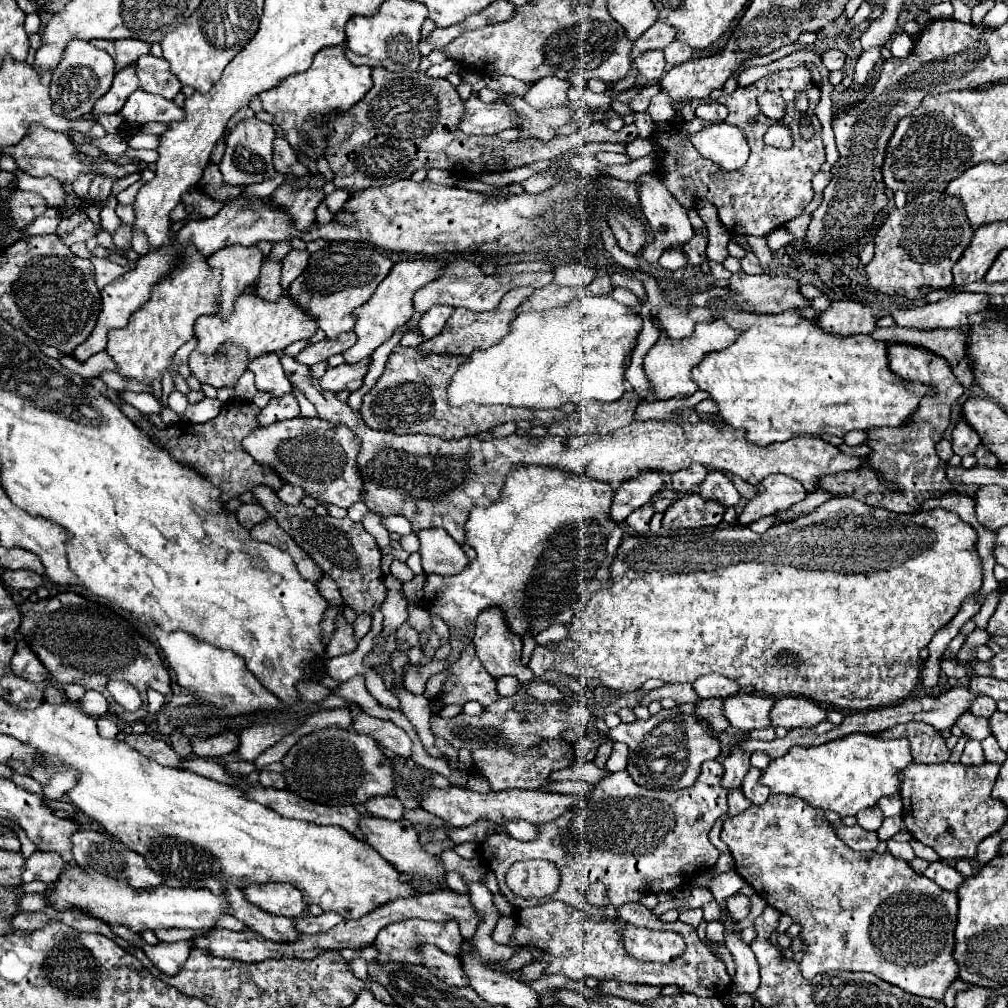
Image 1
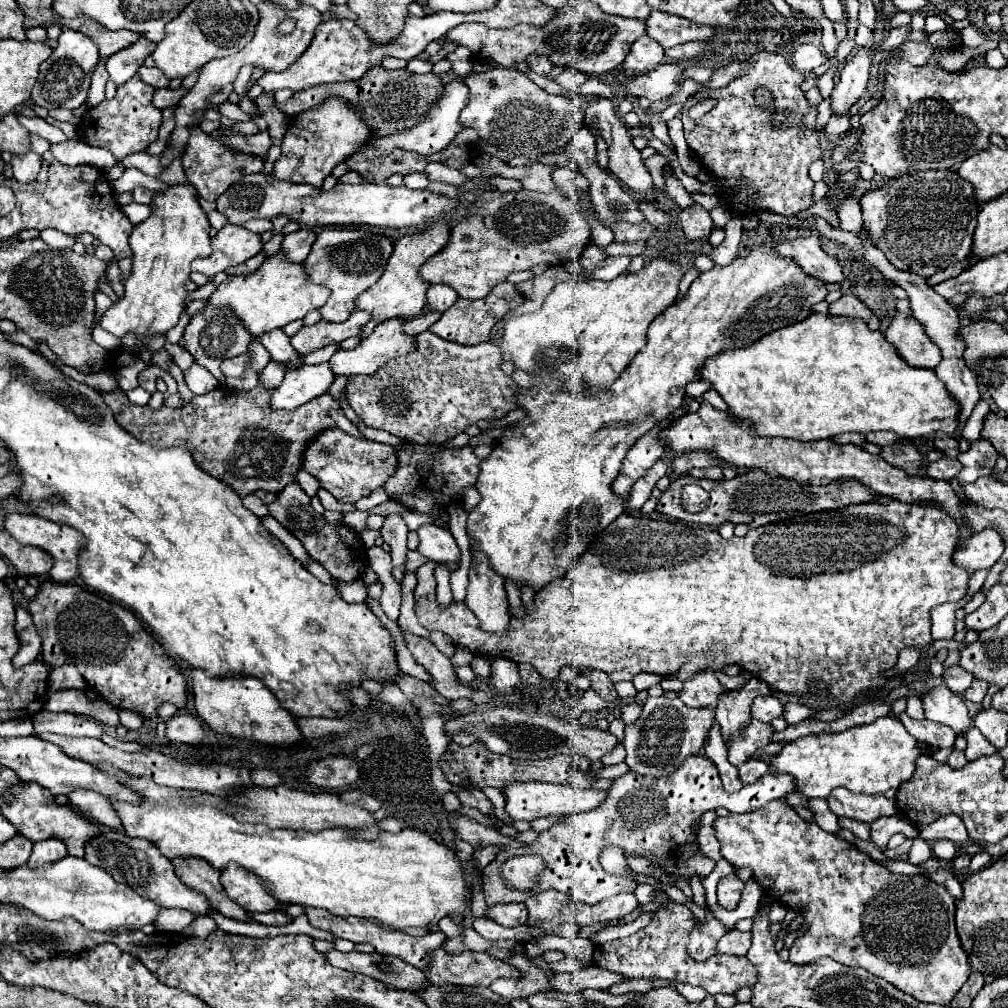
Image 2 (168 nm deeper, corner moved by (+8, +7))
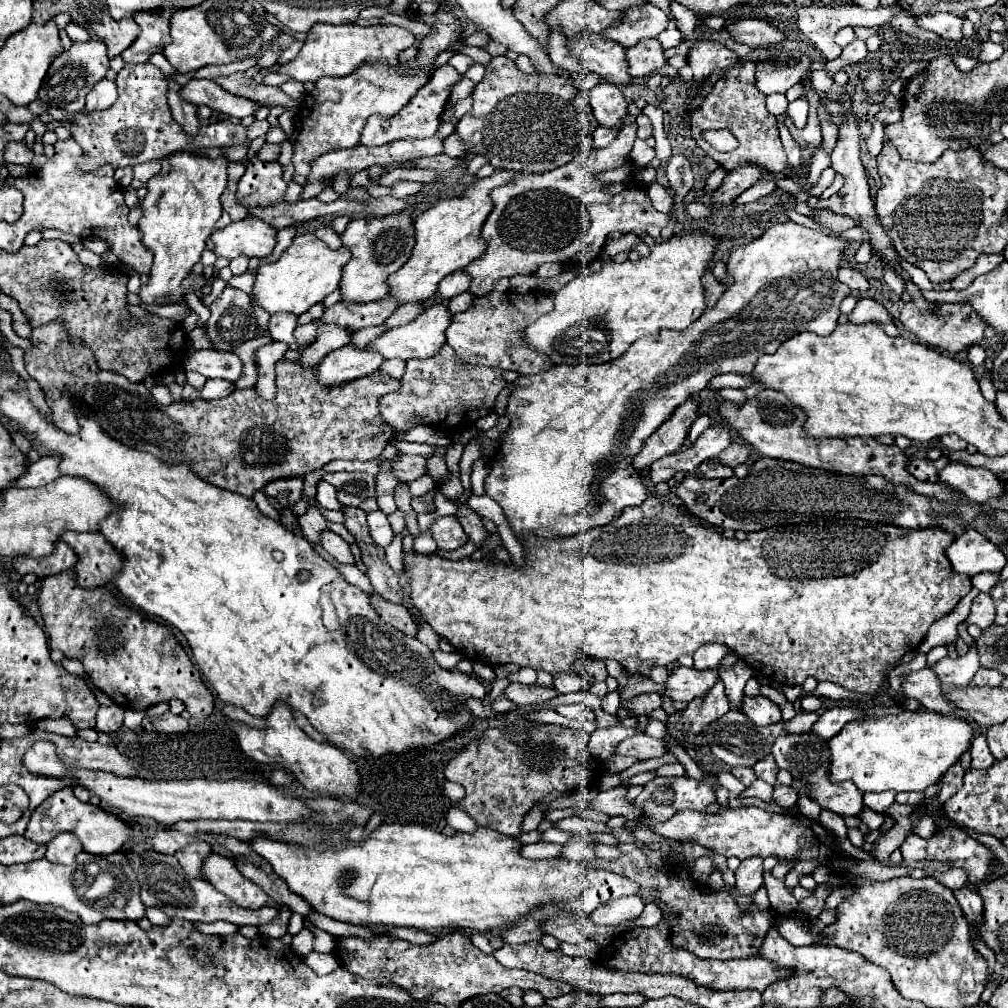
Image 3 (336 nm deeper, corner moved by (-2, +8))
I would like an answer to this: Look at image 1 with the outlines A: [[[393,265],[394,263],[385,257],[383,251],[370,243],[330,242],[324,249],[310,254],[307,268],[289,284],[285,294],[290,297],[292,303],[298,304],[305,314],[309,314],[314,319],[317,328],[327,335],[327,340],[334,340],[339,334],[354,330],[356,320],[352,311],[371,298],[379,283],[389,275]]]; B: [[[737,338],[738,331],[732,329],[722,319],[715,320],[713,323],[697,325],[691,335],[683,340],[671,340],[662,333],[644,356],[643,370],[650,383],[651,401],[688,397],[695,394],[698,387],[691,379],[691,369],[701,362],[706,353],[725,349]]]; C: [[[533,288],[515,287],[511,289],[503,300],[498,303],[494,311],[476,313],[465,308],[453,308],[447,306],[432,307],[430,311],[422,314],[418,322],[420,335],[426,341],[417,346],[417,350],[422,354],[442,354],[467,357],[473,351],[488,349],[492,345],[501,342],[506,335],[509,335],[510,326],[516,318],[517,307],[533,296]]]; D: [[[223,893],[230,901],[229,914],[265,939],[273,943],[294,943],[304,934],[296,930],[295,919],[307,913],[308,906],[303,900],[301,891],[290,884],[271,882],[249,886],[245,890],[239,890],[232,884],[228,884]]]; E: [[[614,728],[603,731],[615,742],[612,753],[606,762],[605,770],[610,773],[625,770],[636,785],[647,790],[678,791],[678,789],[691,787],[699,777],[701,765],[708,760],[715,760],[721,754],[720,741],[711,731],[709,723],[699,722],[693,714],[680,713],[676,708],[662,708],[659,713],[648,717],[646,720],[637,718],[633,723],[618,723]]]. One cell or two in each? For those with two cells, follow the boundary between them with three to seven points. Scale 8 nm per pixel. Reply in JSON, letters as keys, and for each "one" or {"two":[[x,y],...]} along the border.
{"A":"one","B":"one","C":{"two":[[454,308],[444,322],[441,331],[426,340]]},"D":{"two":[[244,890],[243,894],[245,897],[256,906],[273,914],[288,916],[294,919]]},"E":{"two":[[615,742],[618,740],[622,741],[628,748],[626,770]]}}

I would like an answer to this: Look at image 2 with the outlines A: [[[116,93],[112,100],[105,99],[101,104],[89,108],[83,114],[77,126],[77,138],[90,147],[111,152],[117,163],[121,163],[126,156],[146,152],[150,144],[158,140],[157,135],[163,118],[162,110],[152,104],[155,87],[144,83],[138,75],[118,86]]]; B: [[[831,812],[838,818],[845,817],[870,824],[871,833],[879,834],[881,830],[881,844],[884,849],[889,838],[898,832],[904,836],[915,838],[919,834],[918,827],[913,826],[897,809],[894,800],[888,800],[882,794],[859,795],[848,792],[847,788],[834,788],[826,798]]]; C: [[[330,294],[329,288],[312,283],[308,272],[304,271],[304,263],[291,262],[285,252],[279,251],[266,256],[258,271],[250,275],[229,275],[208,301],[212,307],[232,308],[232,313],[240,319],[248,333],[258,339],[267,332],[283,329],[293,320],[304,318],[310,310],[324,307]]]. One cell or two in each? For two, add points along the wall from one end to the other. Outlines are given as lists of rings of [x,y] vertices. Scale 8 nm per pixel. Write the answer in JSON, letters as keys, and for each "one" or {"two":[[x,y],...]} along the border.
{"A":"one","B":{"two":[[899,813],[895,815],[881,815],[870,825]]},"C":"one"}

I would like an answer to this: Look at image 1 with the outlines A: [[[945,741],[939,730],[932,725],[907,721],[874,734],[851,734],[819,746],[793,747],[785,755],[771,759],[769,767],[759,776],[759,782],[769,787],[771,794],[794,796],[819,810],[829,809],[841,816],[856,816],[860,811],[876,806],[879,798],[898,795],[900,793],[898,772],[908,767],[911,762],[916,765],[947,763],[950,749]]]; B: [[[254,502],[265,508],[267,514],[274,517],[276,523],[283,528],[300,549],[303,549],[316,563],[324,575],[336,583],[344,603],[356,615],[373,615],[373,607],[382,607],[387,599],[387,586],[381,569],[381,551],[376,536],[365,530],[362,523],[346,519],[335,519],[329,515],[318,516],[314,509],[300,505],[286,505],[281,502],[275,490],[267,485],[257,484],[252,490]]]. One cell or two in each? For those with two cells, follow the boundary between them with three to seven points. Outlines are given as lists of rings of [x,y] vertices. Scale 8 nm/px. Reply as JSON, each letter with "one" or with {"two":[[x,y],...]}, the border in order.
{"A":{"two":[[873,735],[879,738],[904,738],[909,743],[912,761]]},"B":"one"}

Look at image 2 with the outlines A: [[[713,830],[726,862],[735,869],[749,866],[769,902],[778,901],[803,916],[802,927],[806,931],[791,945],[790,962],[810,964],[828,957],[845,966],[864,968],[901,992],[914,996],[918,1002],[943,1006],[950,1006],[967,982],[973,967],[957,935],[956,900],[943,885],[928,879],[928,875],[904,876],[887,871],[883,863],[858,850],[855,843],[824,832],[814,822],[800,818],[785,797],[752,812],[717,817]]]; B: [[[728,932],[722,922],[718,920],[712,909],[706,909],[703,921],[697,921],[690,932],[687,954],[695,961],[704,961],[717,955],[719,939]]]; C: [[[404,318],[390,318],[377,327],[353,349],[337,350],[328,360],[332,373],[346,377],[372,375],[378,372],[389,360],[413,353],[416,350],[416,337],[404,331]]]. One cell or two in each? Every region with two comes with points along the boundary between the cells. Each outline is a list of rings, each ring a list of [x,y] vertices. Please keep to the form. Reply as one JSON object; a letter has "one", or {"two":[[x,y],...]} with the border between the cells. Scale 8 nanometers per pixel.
{"A":"one","B":"one","C":"one"}

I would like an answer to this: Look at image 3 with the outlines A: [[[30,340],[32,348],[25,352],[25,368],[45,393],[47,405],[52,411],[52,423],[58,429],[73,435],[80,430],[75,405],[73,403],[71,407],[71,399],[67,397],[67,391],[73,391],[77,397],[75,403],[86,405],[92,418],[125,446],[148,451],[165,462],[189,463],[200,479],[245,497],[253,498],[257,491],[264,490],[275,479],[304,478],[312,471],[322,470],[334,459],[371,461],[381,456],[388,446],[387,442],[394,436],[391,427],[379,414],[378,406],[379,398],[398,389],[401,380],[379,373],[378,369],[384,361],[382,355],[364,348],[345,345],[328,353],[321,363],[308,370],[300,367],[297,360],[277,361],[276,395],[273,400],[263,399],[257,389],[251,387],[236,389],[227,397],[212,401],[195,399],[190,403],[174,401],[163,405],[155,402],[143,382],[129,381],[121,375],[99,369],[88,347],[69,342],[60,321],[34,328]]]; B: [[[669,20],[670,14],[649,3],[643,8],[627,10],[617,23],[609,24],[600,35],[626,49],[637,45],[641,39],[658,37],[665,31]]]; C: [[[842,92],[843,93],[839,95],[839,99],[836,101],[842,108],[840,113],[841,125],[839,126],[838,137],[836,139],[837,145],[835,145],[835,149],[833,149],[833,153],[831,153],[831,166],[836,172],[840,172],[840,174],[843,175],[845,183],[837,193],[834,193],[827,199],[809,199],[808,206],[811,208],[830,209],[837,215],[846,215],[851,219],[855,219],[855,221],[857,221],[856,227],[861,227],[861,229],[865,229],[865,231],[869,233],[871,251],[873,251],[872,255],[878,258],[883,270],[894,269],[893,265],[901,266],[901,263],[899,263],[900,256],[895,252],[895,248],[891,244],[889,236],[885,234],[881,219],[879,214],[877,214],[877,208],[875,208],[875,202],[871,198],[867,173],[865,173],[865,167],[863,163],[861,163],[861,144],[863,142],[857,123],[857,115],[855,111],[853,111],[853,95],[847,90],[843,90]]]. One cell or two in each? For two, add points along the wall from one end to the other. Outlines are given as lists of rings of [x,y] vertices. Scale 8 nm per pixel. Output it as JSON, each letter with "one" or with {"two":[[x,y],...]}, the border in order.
{"A":{"two":[[314,367],[312,372],[313,381],[326,389],[342,385],[360,376],[377,372]]},"B":"one","C":"one"}

